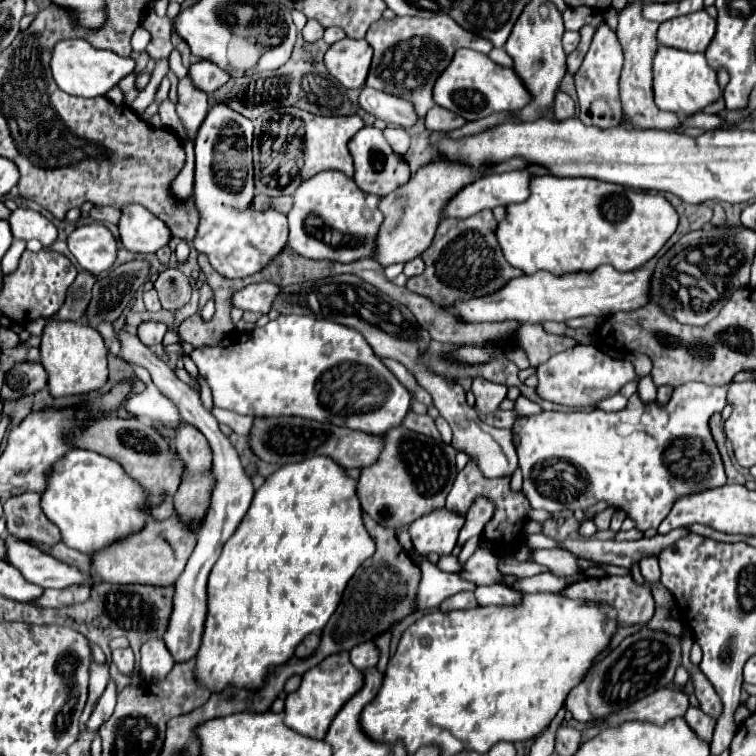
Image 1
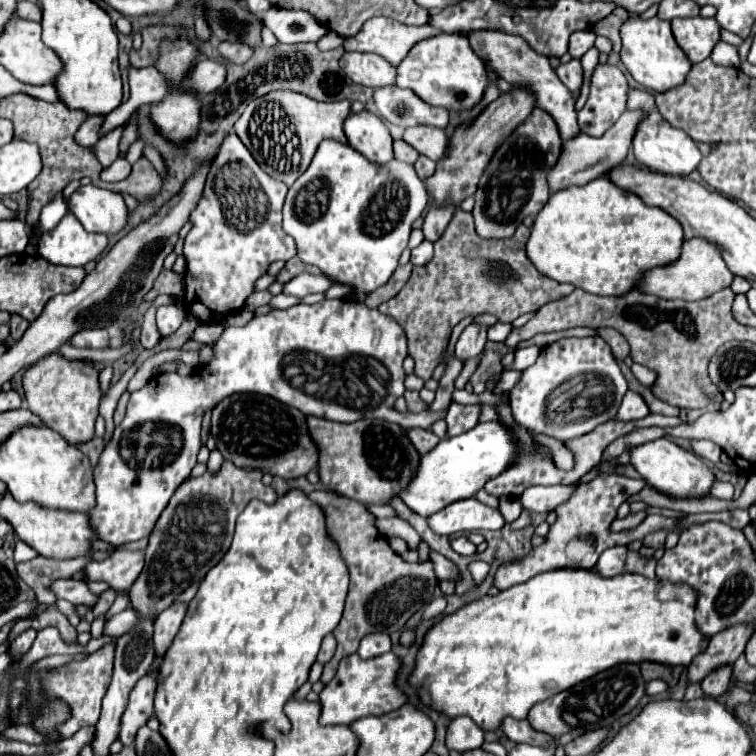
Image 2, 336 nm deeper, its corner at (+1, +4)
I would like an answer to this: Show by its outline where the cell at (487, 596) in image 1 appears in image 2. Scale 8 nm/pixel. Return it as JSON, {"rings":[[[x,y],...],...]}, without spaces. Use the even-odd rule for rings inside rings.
{"rings":[[[430,551],[430,559],[434,563],[434,571],[440,581],[458,581],[460,579],[460,571],[458,571],[456,563],[452,563],[450,559],[446,559],[444,555],[440,555],[436,551]]]}

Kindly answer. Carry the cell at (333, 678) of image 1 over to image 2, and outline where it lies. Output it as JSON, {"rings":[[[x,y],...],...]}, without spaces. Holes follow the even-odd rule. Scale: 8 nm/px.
{"rings":[[[356,653],[340,661],[334,679],[320,693],[320,725],[348,725],[368,715],[384,715],[406,703],[406,697],[396,689],[396,671],[400,661],[394,653],[374,659],[360,659]]]}

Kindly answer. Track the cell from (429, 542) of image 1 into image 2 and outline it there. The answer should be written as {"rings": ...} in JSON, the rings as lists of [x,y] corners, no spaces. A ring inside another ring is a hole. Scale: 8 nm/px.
{"rings":[[[476,497],[452,503],[444,507],[444,511],[430,515],[426,521],[434,533],[446,537],[462,531],[480,531],[480,529],[496,531],[504,525],[500,511],[480,503]]]}

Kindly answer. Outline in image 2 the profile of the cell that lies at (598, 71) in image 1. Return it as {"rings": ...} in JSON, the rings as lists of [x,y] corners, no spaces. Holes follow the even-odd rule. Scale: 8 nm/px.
{"rings":[[[598,63],[590,77],[590,95],[584,109],[578,113],[582,133],[600,137],[626,111],[628,81],[624,73],[608,63]]]}

